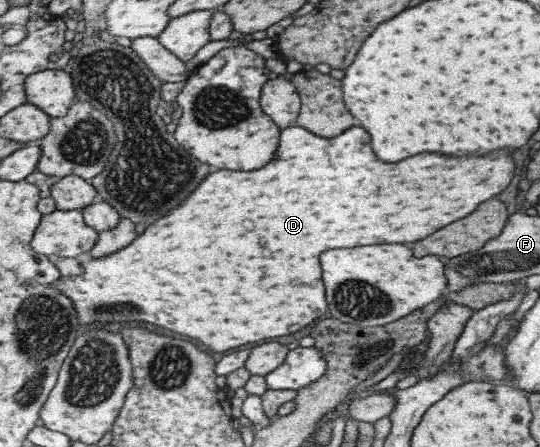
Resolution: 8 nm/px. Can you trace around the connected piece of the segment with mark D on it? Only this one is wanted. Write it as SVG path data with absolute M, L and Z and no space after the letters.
M291 126L281 130L279 134L279 148L275 150L275 156L269 164L265 164L261 170L253 172L227 172L217 170L207 174L201 184L183 200L177 208L173 208L163 220L155 220L145 228L141 236L137 236L129 246L121 248L119 252L113 252L105 258L92 257L88 262L81 264L82 272L79 276L60 276L54 282L54 289L71 299L79 324L93 324L93 322L149 322L167 330L173 330L177 334L185 334L189 338L197 338L201 344L209 346L215 353L223 350L231 350L249 342L285 336L291 332L301 330L305 324L319 318L327 304L323 300L323 284L321 284L321 270L319 270L319 254L329 248L355 248L355 246L367 246L367 244L401 244L401 242L417 242L431 232L447 226L449 222L455 222L459 218L465 218L469 212L475 210L477 204L483 200L489 200L491 196L499 194L513 176L513 160L509 152L491 152L491 156L463 156L463 158L451 158L451 156L437 156L435 152L425 152L423 156L409 156L405 160L399 160L395 164L383 164L375 158L375 154L369 148L369 136L363 132L363 128L353 126L347 128L341 136L333 138L319 138L307 132L305 128Z

